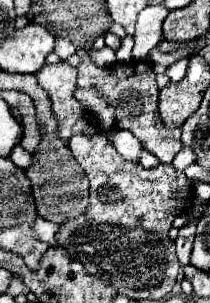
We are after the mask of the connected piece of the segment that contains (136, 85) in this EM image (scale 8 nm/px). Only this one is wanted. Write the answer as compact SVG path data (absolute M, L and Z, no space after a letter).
M89 55L81 57L81 63L77 65L77 85L79 87L97 87L97 91L115 107L117 119L115 125L121 129L131 131L145 149L149 149L161 163L171 163L175 155L179 153L181 145L181 129L173 127L167 129L161 123L159 111L157 111L157 83L153 73L151 61L129 61L129 63L113 63L109 67L95 65Z

